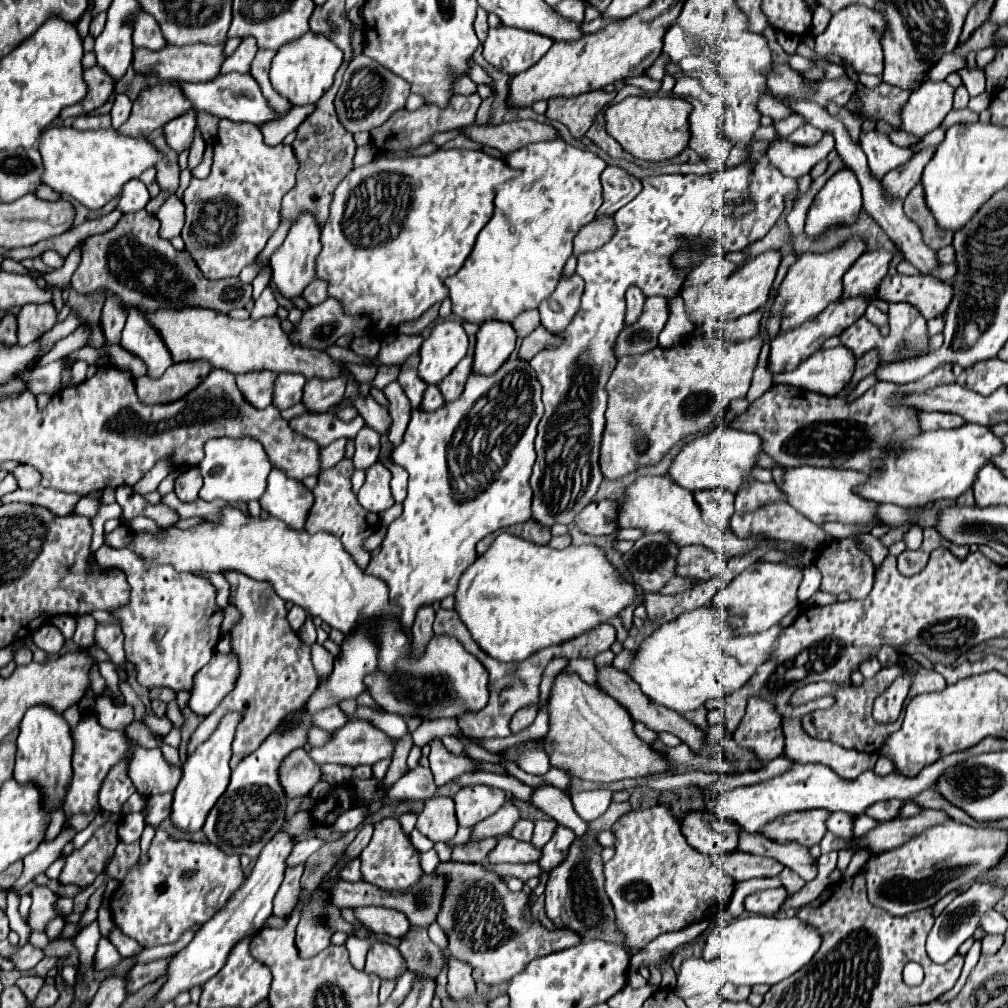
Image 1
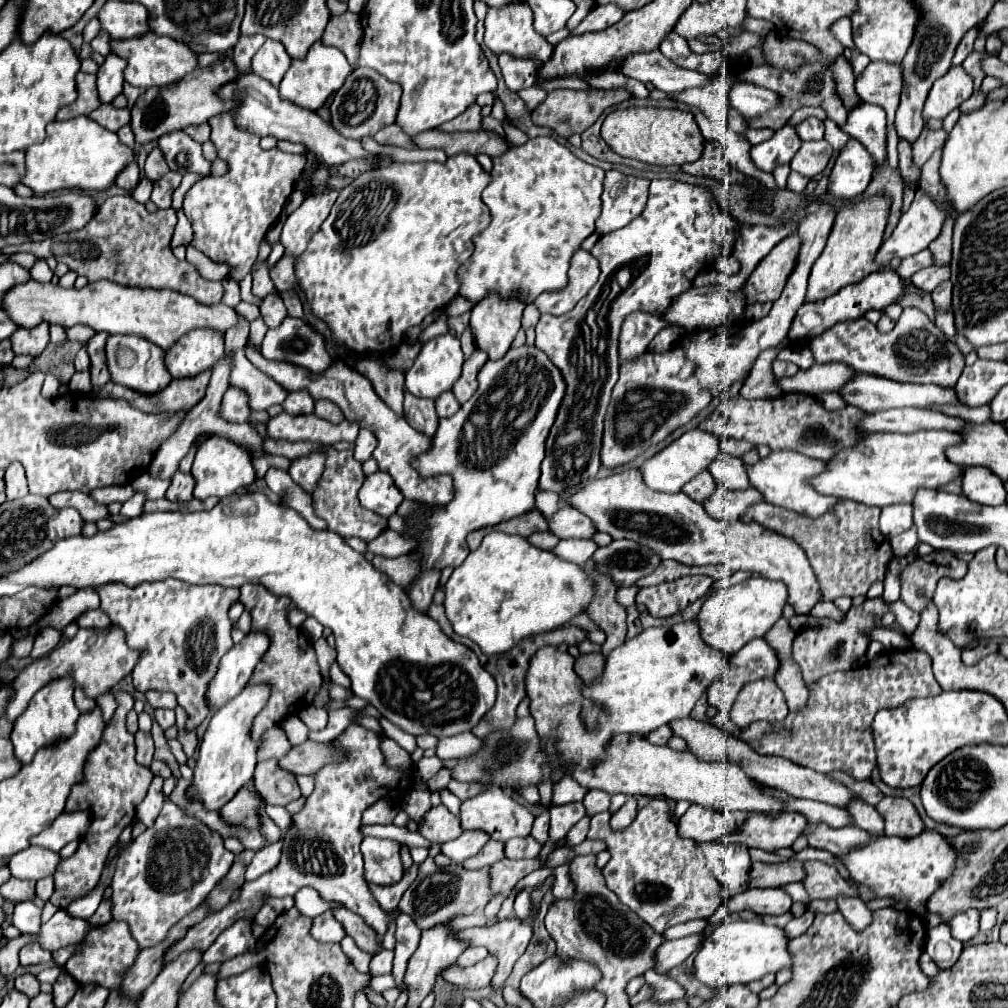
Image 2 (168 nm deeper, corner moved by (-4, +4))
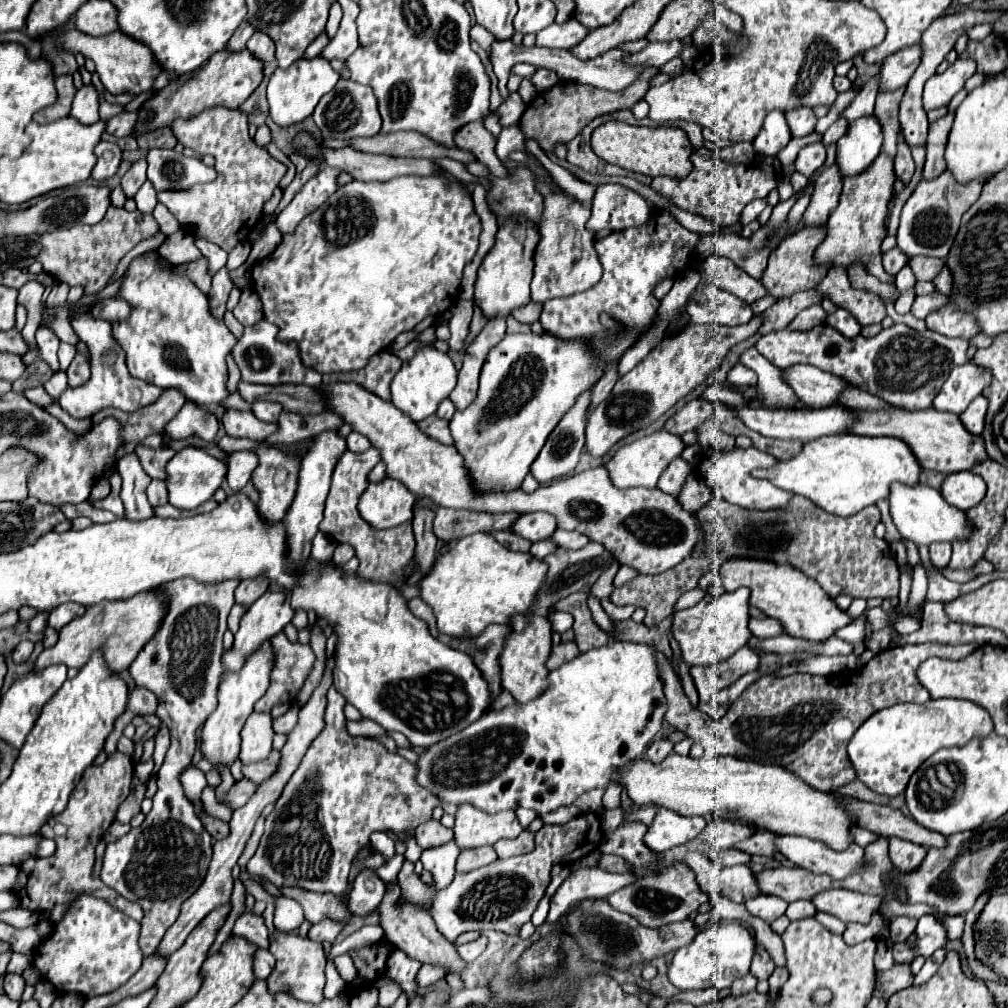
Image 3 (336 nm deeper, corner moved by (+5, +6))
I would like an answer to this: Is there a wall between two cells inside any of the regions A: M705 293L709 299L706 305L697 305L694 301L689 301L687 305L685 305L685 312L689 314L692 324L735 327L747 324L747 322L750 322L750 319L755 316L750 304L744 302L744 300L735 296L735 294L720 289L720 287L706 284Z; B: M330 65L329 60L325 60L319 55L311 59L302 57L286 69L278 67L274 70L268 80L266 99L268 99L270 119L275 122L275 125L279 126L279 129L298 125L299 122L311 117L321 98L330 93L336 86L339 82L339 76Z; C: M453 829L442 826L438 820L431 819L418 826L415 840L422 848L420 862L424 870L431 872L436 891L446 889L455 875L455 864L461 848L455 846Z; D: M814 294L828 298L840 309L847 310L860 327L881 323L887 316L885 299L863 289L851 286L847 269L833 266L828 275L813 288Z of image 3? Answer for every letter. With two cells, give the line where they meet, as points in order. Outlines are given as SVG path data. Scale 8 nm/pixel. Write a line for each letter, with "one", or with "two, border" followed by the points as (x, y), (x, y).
A: one
B: one
C: two, border (452, 839), (444, 844), (422, 851)
D: one

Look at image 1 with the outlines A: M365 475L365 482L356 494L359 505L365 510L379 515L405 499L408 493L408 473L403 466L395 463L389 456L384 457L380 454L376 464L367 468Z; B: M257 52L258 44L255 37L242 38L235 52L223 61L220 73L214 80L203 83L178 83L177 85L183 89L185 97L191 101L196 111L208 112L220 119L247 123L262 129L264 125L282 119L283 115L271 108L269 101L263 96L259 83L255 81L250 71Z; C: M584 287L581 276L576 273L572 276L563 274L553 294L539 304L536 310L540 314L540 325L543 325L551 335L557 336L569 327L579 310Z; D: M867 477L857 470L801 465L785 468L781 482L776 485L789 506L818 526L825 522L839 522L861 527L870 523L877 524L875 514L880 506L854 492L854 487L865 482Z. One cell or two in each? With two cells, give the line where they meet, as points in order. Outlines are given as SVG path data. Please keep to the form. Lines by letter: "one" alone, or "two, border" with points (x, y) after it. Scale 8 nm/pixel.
A: two, border (378, 462), (390, 473), (389, 487), (395, 502)
B: two, border (250, 72), (231, 71), (220, 73)
C: one
D: one

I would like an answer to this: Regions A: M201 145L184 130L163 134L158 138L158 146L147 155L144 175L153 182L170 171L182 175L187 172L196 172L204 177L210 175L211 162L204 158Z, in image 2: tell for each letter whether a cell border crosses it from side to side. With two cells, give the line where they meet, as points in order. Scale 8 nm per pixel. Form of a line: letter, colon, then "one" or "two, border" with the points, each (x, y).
A: two, border (158, 146), (165, 158), (170, 170)

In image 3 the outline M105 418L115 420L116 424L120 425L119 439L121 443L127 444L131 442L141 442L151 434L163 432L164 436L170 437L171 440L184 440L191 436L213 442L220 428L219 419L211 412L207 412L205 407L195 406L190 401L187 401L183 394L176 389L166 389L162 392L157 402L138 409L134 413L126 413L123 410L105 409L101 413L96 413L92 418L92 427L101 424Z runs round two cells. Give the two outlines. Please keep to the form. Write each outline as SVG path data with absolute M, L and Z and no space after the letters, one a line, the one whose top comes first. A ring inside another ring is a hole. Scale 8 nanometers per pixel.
M166 389L162 392L157 402L138 409L134 413L126 413L123 410L105 409L96 413L92 418L92 427L101 424L105 418L115 420L120 425L119 439L121 443L141 442L151 434L163 432L163 426L174 418L174 415L182 409L186 398L176 389Z
M187 401L174 418L163 426L163 434L171 440L197 436L206 442L213 442L219 428L219 419L211 412L207 412L205 407L195 406Z

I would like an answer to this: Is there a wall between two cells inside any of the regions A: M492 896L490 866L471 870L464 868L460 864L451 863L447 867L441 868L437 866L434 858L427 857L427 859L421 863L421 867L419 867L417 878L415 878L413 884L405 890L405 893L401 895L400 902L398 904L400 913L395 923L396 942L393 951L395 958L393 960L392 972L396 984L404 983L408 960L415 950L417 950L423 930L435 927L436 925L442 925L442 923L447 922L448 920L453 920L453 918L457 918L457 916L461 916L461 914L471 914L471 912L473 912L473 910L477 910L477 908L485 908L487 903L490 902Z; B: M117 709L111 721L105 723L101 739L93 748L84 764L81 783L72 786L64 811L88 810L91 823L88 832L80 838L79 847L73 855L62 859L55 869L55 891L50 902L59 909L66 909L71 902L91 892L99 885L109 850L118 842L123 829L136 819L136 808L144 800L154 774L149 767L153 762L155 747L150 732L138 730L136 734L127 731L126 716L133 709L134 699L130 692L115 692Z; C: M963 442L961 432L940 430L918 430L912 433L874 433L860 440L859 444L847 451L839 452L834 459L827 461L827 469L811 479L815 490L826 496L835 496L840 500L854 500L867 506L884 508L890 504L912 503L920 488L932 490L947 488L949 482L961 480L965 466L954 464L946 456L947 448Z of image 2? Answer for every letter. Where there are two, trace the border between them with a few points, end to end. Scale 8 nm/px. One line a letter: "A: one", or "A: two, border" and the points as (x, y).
A: two, border (400, 913), (404, 912), (422, 930)
B: two, border (134, 735), (135, 759), (148, 767)
C: one

